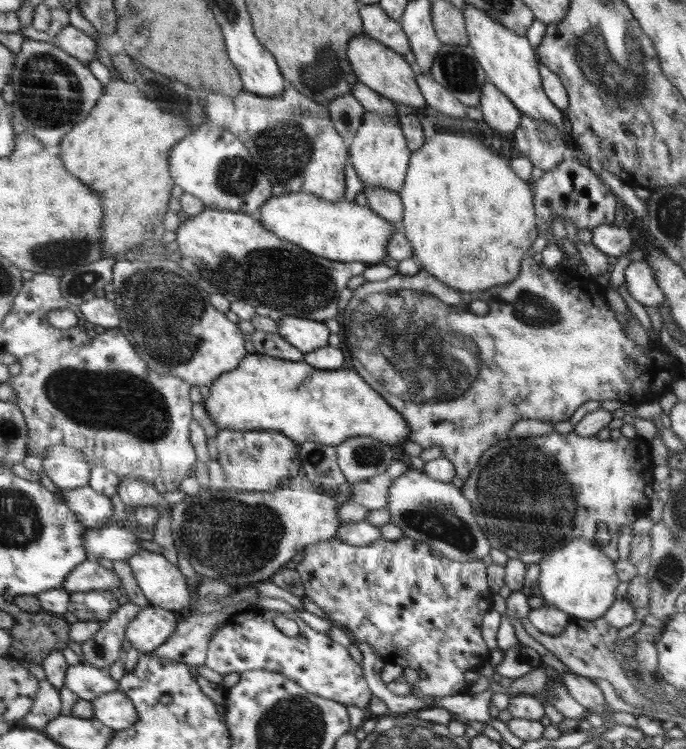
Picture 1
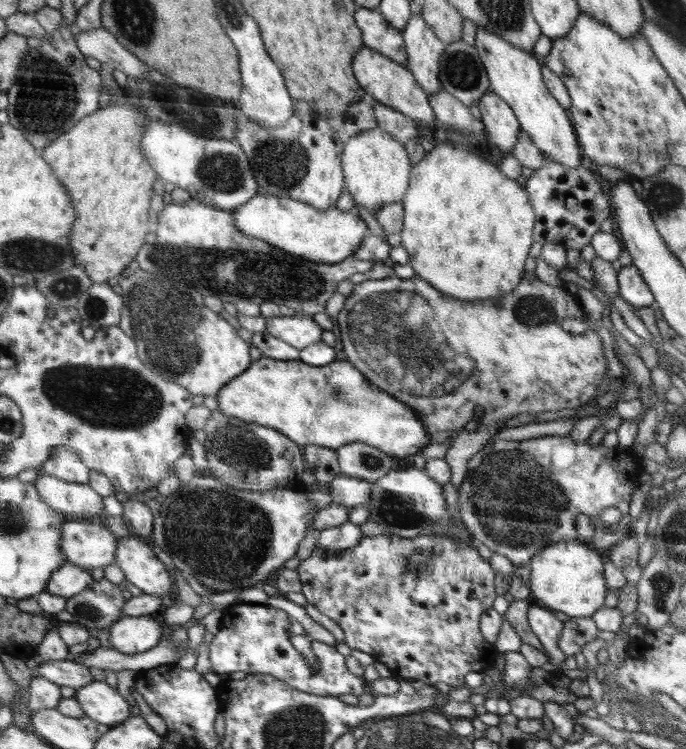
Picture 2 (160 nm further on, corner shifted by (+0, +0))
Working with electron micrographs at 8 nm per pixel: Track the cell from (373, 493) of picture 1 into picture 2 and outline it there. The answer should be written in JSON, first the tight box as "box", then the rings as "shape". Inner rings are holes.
{"box":[330,475,372,507],"shape":[[[341,475],[330,482],[330,496],[332,503],[342,504],[342,506],[355,507],[363,505],[370,500],[372,483],[353,478],[347,475]]]}

